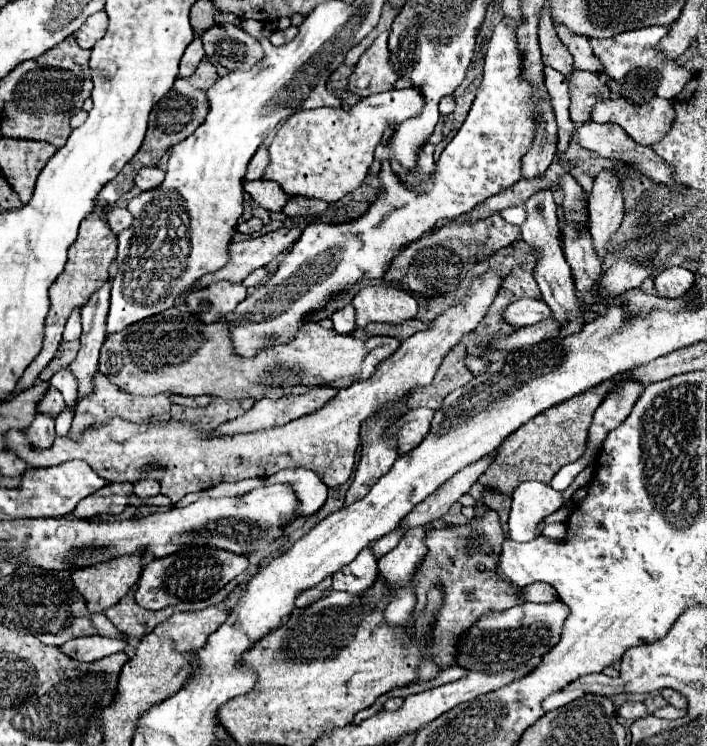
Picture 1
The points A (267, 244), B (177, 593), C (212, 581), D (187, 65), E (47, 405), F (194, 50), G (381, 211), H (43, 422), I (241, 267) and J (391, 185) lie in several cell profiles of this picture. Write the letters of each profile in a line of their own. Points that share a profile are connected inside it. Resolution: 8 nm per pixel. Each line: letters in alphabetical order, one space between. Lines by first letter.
A I
B C
D F
E
G J
H

